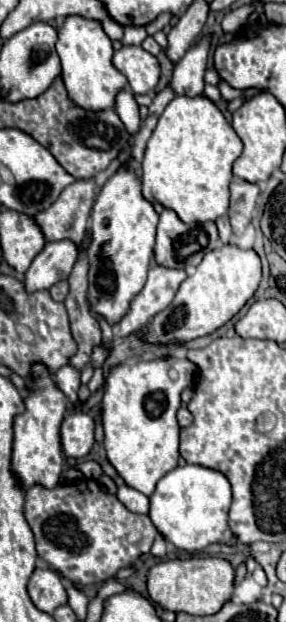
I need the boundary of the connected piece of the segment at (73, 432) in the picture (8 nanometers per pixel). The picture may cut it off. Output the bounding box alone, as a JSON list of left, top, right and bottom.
[62,412,94,458]

